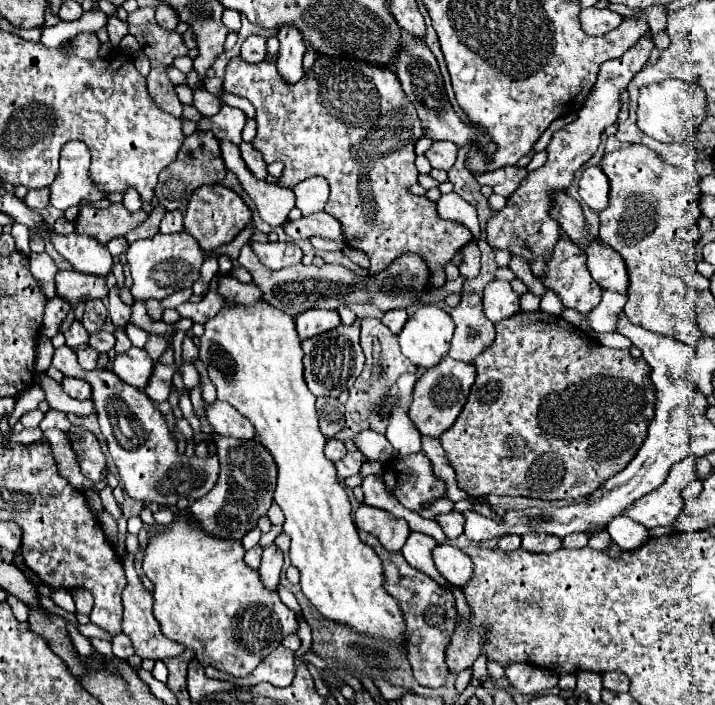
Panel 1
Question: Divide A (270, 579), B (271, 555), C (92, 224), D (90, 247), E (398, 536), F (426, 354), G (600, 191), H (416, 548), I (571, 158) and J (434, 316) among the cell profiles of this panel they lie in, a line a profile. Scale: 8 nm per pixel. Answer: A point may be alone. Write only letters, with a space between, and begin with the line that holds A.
A B
C
D
E
F J
G
H
I

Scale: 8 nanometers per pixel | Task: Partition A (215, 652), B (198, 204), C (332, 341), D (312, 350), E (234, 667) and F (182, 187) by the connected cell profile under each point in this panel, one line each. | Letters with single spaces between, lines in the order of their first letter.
A E
B
C D
F

